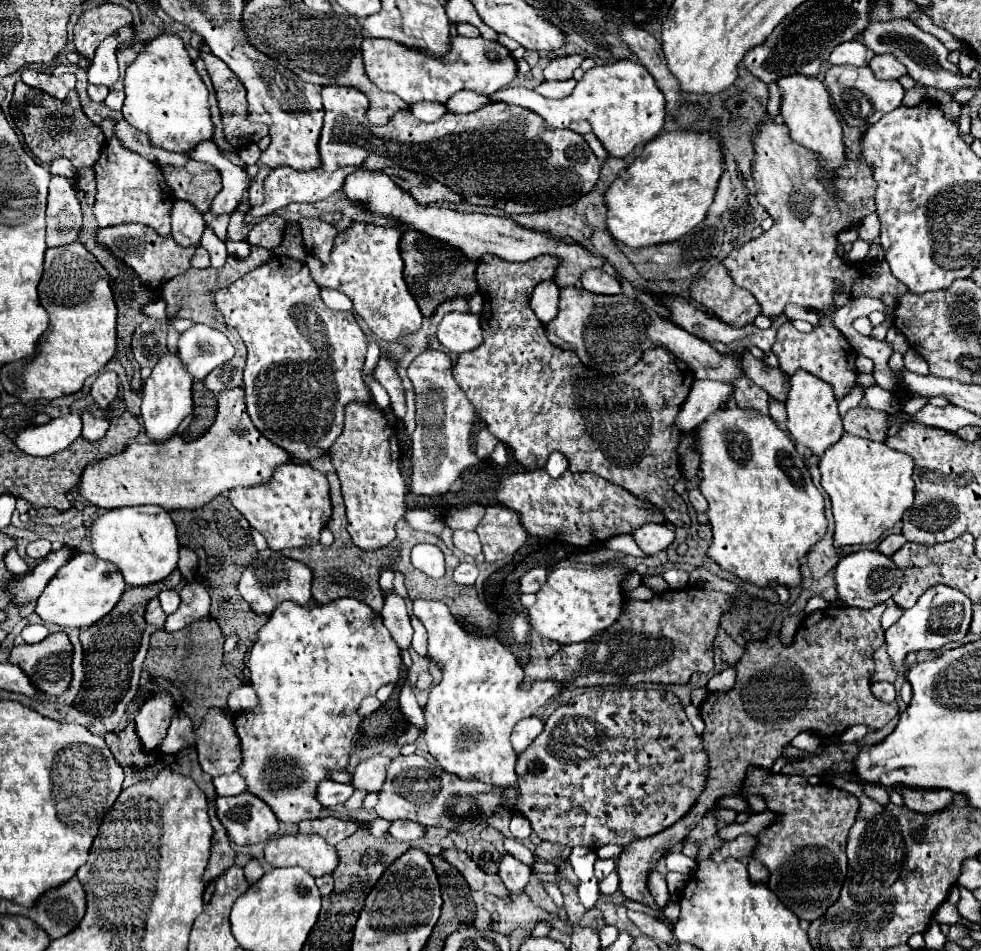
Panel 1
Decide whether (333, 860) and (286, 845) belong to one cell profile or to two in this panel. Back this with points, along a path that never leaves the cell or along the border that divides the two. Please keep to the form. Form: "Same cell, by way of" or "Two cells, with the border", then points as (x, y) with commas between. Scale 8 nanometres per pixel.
Same cell, by way of (310, 852)

